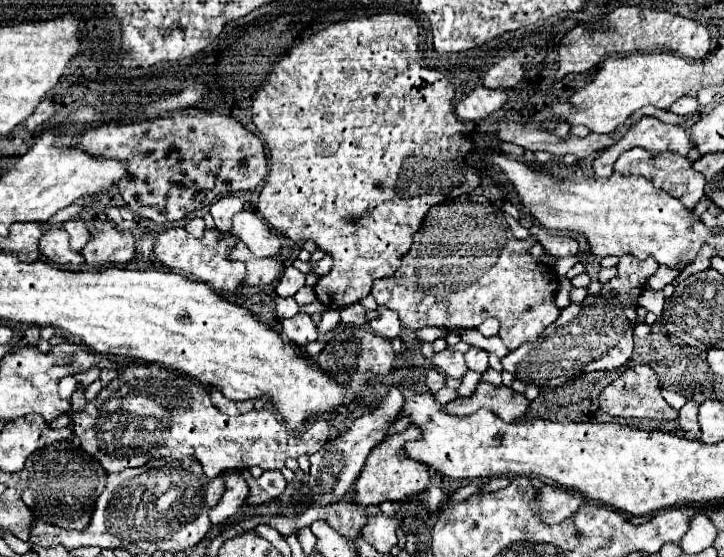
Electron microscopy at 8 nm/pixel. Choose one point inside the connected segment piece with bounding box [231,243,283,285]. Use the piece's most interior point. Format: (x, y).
(260, 270)

